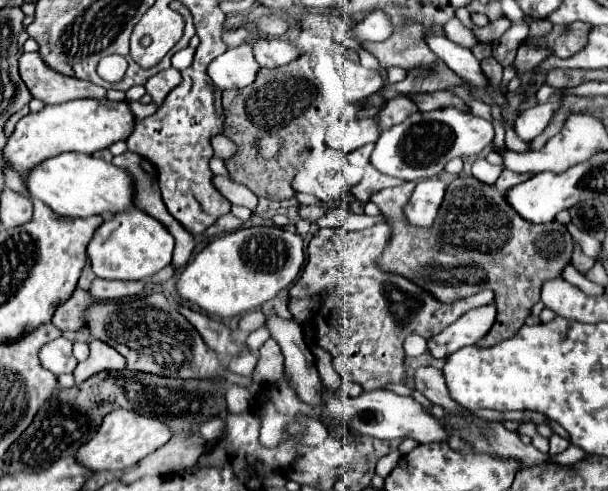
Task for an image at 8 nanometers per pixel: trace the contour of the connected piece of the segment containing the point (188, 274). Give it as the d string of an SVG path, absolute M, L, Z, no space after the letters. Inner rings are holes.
M249 227L237 229L231 233L223 233L209 241L209 245L195 255L191 263L181 271L177 281L177 293L185 303L197 305L205 313L213 313L217 317L233 317L245 311L257 309L261 303L273 299L279 291L283 291L291 281L299 275L301 265L305 261L303 239L301 235L281 229L281 227Z

